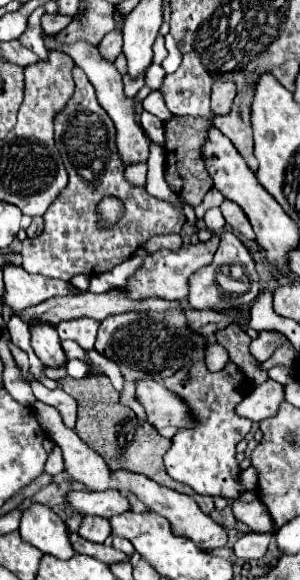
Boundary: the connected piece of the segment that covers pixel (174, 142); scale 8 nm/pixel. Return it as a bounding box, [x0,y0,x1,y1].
[164,117,212,207]

